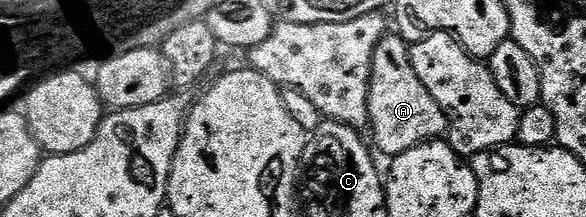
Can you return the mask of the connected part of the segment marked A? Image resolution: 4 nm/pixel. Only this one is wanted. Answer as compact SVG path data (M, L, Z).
M385 34L378 42L372 59L372 77L368 83L368 124L370 129L372 128L371 143L374 148L376 143L375 151L380 151L382 155L388 156L387 158L401 156L403 152L414 150L414 146L419 144L430 144L439 140L448 130L448 119L442 106L438 106L438 102L430 98L430 90L426 90L418 74L414 74L408 53L409 47L409 41L402 39L399 34Z

